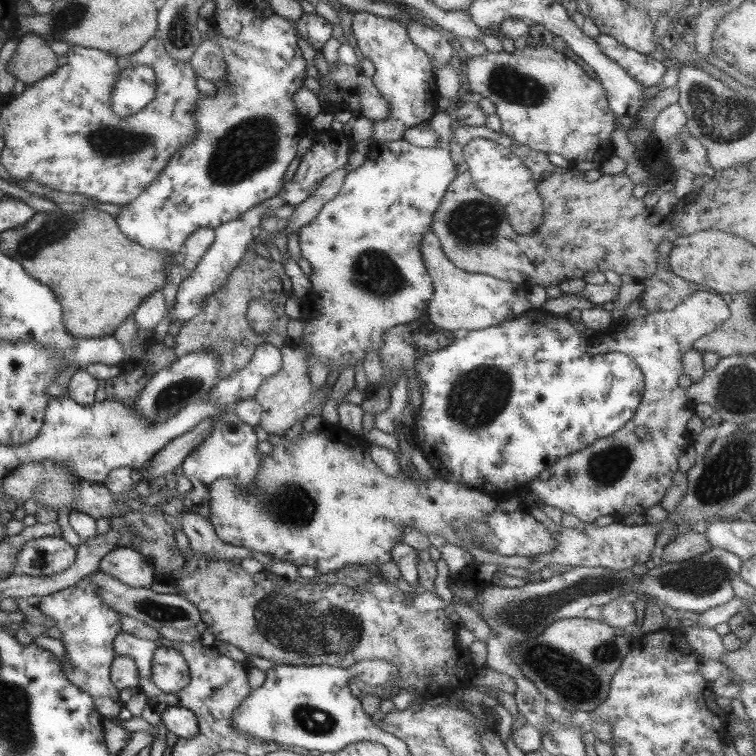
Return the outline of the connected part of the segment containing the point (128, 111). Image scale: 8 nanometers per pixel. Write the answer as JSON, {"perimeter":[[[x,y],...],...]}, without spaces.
{"perimeter":[[[133,66],[121,71],[110,92],[112,111],[118,117],[135,114],[153,98],[155,87],[150,67]]]}

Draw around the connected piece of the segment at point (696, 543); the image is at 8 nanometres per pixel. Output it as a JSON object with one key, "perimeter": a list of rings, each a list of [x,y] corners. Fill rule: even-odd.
{"perimeter":[[[691,531],[676,535],[672,542],[669,541],[657,553],[664,563],[677,563],[701,555],[710,548],[709,541],[704,534]]]}

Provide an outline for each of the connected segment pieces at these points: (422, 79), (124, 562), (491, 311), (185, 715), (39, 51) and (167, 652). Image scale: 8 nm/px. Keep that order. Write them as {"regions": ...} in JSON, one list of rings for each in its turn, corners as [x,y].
{"regions":[[[[355,12],[351,22],[351,35],[357,41],[355,44],[362,54],[360,58],[366,58],[373,64],[373,87],[388,104],[389,116],[385,120],[375,122],[369,141],[383,143],[400,140],[406,128],[429,120],[435,113],[434,104],[440,96],[434,82],[430,58],[409,41],[406,28],[393,19],[373,13]]],[[[131,547],[111,550],[101,558],[98,570],[114,576],[127,586],[147,588],[153,582],[152,569],[146,559]]],[[[431,231],[422,234],[420,255],[433,288],[425,312],[431,324],[441,330],[459,333],[479,330],[521,316],[533,308],[525,297],[527,287],[457,268],[444,255],[438,238]]],[[[170,706],[158,710],[160,729],[163,728],[169,738],[188,739],[198,733],[195,715],[186,708]]],[[[27,33],[17,40],[17,46],[5,66],[5,71],[14,79],[31,85],[58,68],[56,55],[41,38]]],[[[165,646],[153,651],[150,681],[165,694],[186,688],[190,681],[186,660],[174,648]]]]}

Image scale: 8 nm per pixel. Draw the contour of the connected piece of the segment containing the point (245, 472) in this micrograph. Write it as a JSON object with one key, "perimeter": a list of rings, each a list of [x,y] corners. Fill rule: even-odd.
{"perimeter":[[[234,412],[224,414],[212,426],[212,431],[208,433],[208,437],[197,448],[193,448],[180,463],[181,474],[191,483],[191,489],[177,497],[183,503],[182,512],[208,518],[209,484],[219,478],[227,478],[243,491],[251,489],[253,479],[260,472],[262,457],[262,454],[257,451],[257,442],[254,427],[239,420]]]}

